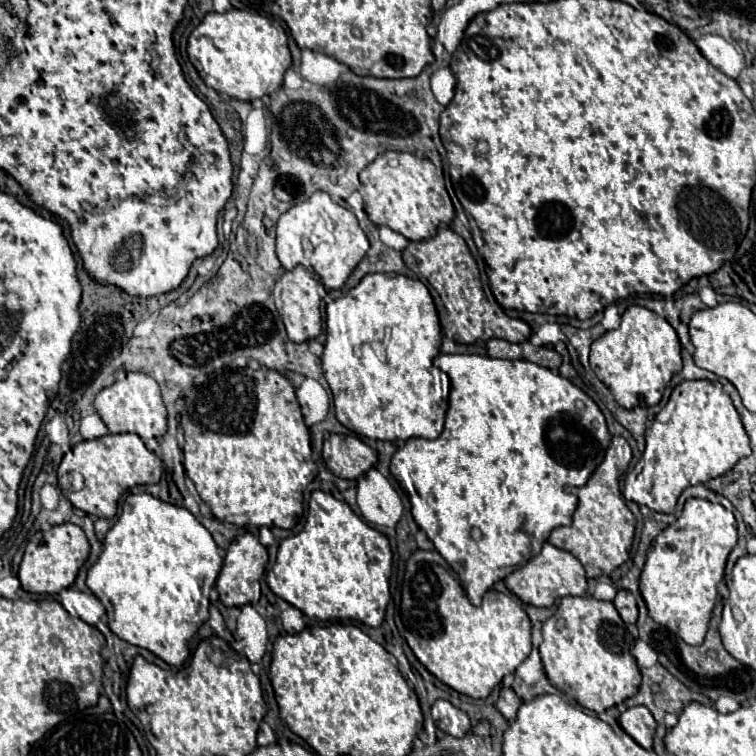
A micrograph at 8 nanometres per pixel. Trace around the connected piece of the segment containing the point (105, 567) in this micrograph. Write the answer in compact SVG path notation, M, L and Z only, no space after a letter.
M144 492L130 494L124 500L122 516L106 534L102 554L98 562L88 570L86 584L106 604L108 626L118 638L150 650L170 666L182 668L190 656L190 640L210 616L208 598L220 566L222 556L214 538L186 508L162 502Z

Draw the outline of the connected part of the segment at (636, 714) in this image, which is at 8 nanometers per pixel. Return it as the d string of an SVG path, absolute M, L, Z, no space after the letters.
M634 706L620 714L620 726L642 746L652 750L656 720L646 706Z

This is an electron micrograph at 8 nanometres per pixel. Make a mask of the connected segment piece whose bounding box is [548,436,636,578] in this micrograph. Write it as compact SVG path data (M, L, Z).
M614 436L612 444L606 452L604 462L596 468L596 472L590 476L586 486L576 490L578 496L578 508L574 514L574 522L568 528L556 528L552 530L548 542L560 550L570 552L576 556L582 566L586 568L586 578L598 578L598 576L610 576L618 566L622 566L628 560L628 552L634 540L634 526L636 520L632 512L628 510L625 499L620 494L620 477L622 477L632 459L632 450L624 438Z

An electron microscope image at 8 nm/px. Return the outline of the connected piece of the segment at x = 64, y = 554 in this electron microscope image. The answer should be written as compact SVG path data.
M58 524L50 530L36 532L26 544L24 558L18 570L18 580L26 592L34 594L58 594L64 588L70 588L76 580L78 570L84 566L90 554L90 544L84 530L76 524Z

